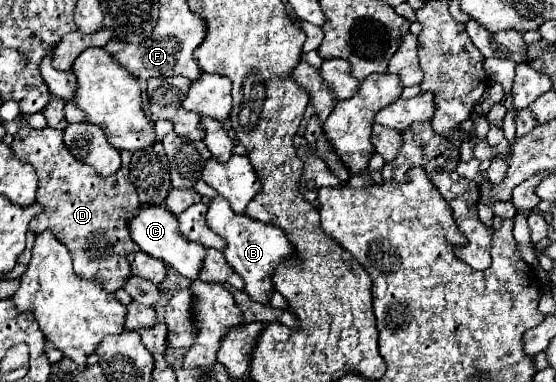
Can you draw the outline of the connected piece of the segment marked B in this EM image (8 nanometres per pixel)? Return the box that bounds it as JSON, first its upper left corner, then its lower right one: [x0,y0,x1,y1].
[207,195,293,303]

